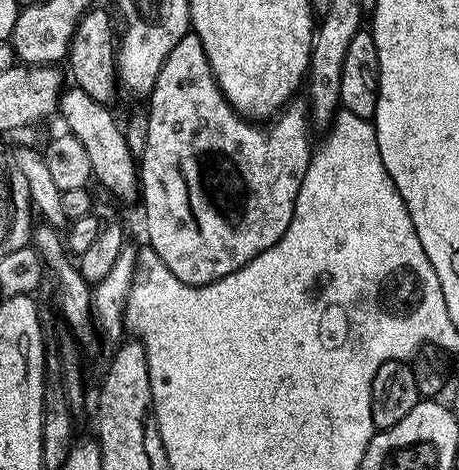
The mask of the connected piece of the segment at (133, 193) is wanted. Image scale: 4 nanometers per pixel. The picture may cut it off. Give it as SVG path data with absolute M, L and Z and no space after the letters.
M77 87L67 88L60 98L60 117L66 120L65 128L80 139L80 143L84 143L88 159L92 159L93 180L99 181L112 196L122 201L130 201L133 197L135 200L140 193L140 169L126 142L123 126L110 111Z

